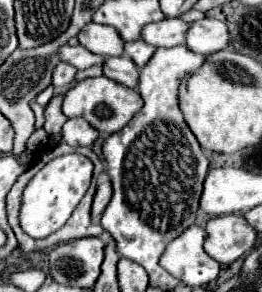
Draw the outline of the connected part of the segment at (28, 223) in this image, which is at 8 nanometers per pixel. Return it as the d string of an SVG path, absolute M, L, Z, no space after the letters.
M64 154L60 158L50 160L24 188L22 192L22 202L20 202L20 226L24 232L28 232L32 238L46 238L58 228L66 224L74 208L80 204L82 196L86 194L90 180L92 180L92 170L94 166L86 156L82 154Z

